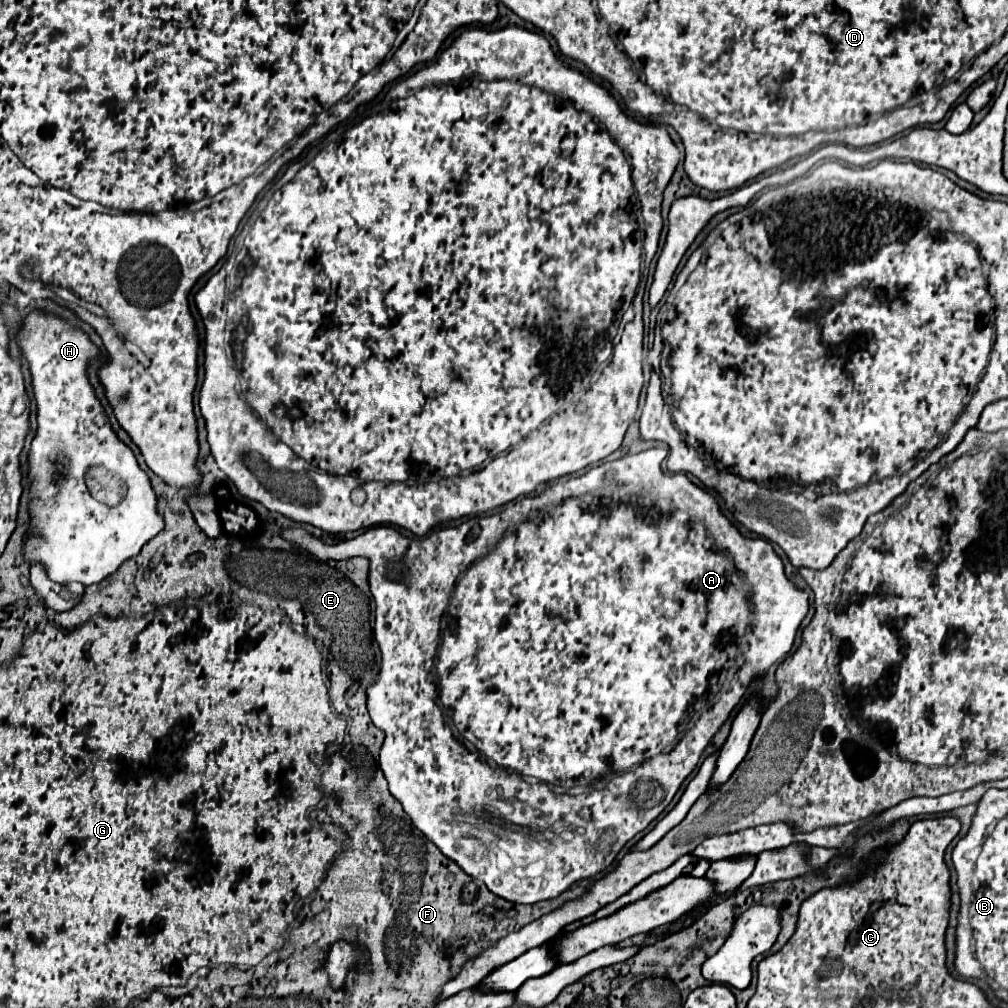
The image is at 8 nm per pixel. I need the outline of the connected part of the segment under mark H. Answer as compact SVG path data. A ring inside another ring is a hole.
M32 310L18 328L16 340L30 366L38 404L38 428L28 452L30 524L24 538L24 560L28 566L40 564L58 584L100 584L164 530L156 492L134 452L112 430L88 380L90 362L102 354L90 336L62 316ZM100 464L118 470L128 484L126 498L114 508L92 498L84 482L86 470Z

